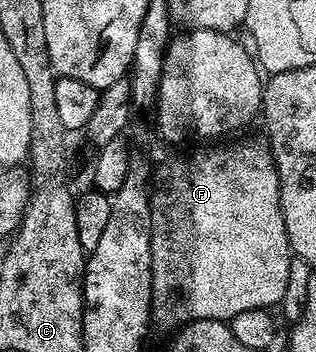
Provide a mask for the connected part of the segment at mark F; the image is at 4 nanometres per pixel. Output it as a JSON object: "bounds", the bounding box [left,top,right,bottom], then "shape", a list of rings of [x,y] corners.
{"bounds":[150,140,289,330],"shape":[[[241,140],[238,144],[217,146],[201,146],[194,156],[177,156],[165,165],[156,169],[151,183],[150,202],[150,242],[151,242],[151,274],[153,275],[152,319],[157,320],[168,330],[176,330],[196,320],[224,320],[228,322],[235,314],[243,314],[243,310],[256,308],[272,309],[280,305],[283,294],[287,290],[289,277],[289,239],[287,226],[283,226],[283,214],[279,202],[279,174],[277,162],[273,159],[273,149],[268,143],[257,140]]]}

